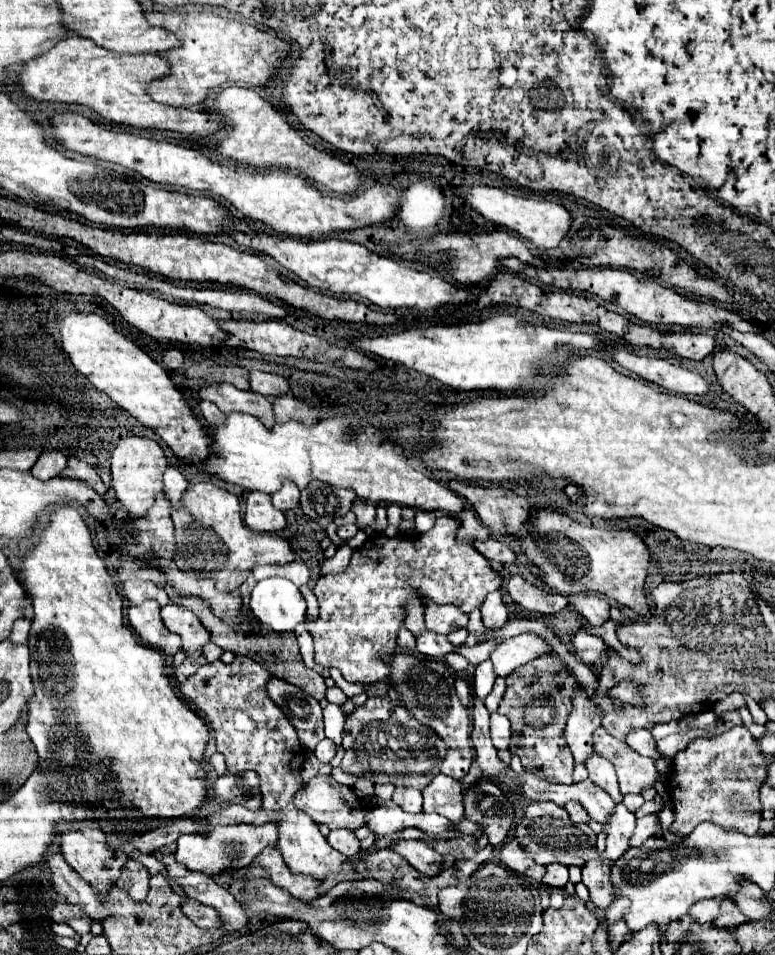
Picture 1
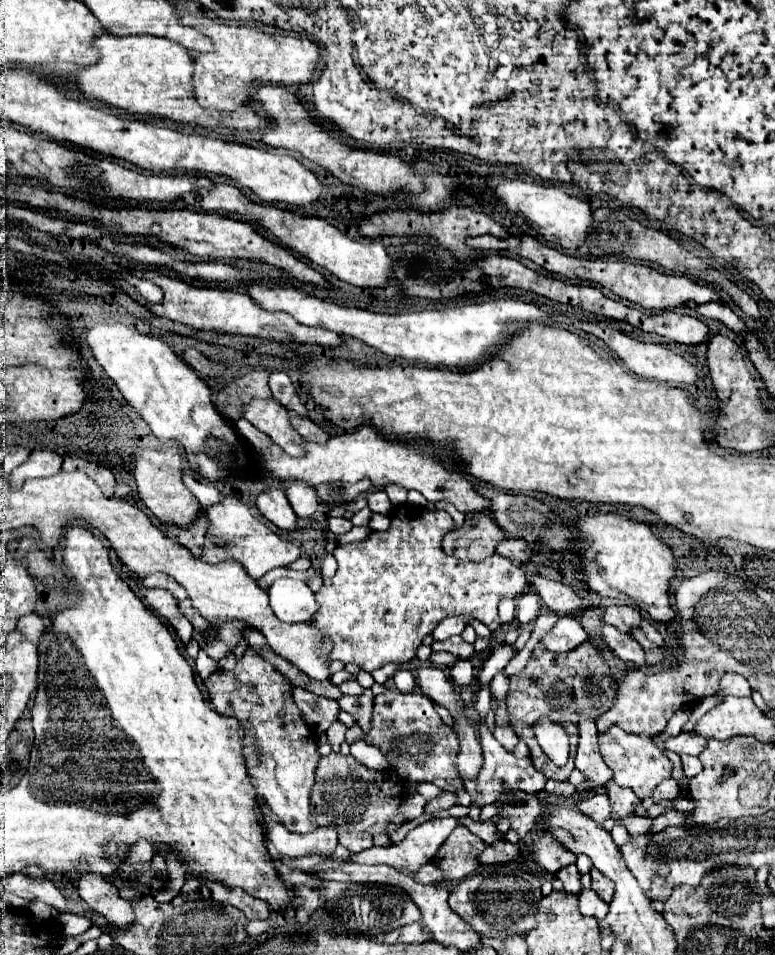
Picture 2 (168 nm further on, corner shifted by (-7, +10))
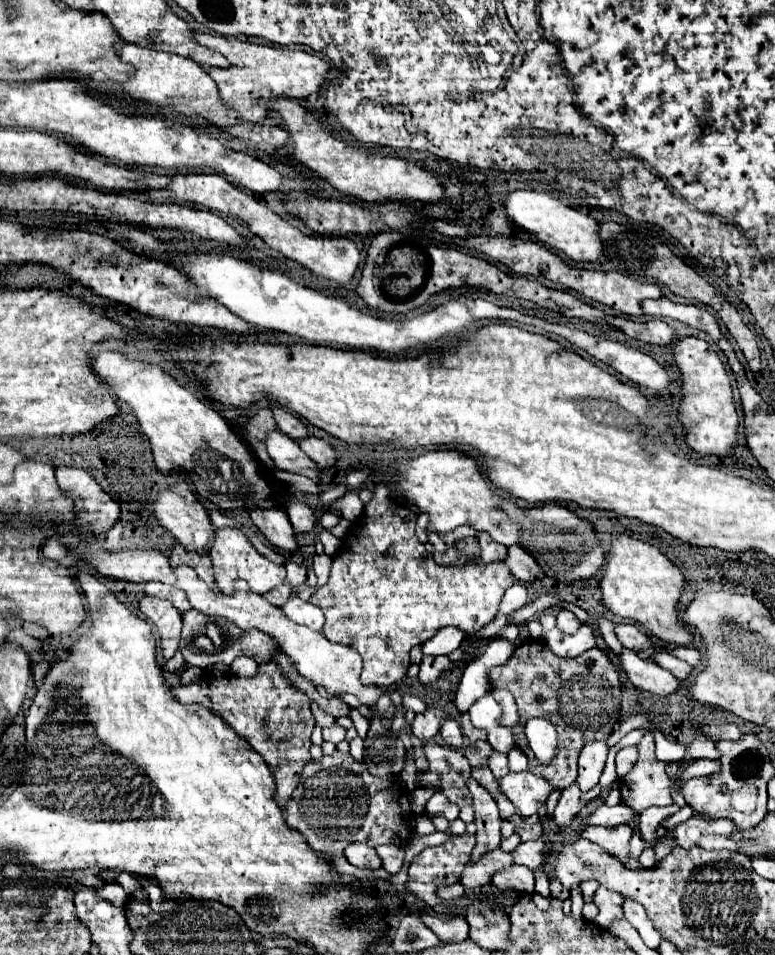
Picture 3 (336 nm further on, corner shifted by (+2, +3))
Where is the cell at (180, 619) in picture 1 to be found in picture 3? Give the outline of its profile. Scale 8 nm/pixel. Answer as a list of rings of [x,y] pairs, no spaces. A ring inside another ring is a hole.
[[[191,609],[191,611],[183,613],[183,635],[181,635],[179,649],[181,649],[187,665],[197,665],[197,667],[205,669],[215,663],[231,665],[237,655],[249,655],[249,657],[255,657],[257,663],[267,663],[267,661],[271,661],[271,655],[277,651],[277,643],[263,631],[257,631],[257,629],[241,631],[239,627],[235,627],[223,619],[211,619],[207,615],[201,615],[199,611]]]

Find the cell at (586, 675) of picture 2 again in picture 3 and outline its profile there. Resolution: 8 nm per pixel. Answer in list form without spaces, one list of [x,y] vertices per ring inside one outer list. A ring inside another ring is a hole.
[[[525,639],[511,661],[503,667],[491,671],[493,687],[507,689],[519,707],[519,717],[523,725],[531,717],[549,719],[559,733],[559,753],[553,765],[543,767],[533,753],[525,753],[529,759],[529,771],[541,775],[557,789],[569,787],[577,779],[577,757],[583,749],[587,737],[603,739],[611,735],[619,721],[621,707],[621,683],[619,673],[611,659],[601,649],[589,649],[575,659],[563,659],[551,653],[543,639]]]

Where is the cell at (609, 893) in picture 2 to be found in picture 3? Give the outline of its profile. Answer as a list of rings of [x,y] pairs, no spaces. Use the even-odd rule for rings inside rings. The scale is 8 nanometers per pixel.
[[[603,885],[595,891],[593,903],[599,907],[599,915],[597,915],[595,923],[597,923],[599,927],[603,927],[603,929],[607,929],[613,919],[623,917],[623,911],[621,911],[623,897],[621,897],[619,893],[615,893],[615,891],[605,889]]]

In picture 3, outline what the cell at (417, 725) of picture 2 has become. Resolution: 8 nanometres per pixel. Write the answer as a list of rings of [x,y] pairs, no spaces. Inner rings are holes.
[[[435,739],[421,741],[421,749],[427,759],[427,769],[419,773],[419,785],[435,787],[459,807],[471,805],[471,795],[465,785],[471,775],[471,765],[463,751],[439,745]]]

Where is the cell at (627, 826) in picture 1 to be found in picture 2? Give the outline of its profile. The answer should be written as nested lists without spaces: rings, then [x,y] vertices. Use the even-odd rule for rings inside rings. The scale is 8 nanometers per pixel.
[[[636,836],[636,838],[632,838],[630,844],[622,846],[620,852],[622,852],[622,856],[624,856],[626,864],[628,864],[628,870],[638,880],[640,888],[644,888],[645,894],[649,896],[652,876],[656,872],[661,876],[666,876],[669,872],[669,866],[649,860],[646,857],[648,846],[650,846],[650,840],[646,836]]]

